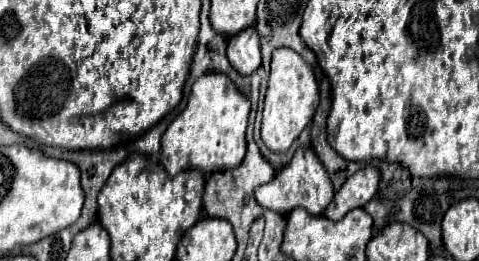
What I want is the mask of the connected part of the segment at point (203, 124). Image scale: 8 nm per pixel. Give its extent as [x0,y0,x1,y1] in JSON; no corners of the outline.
[161,73,251,177]

